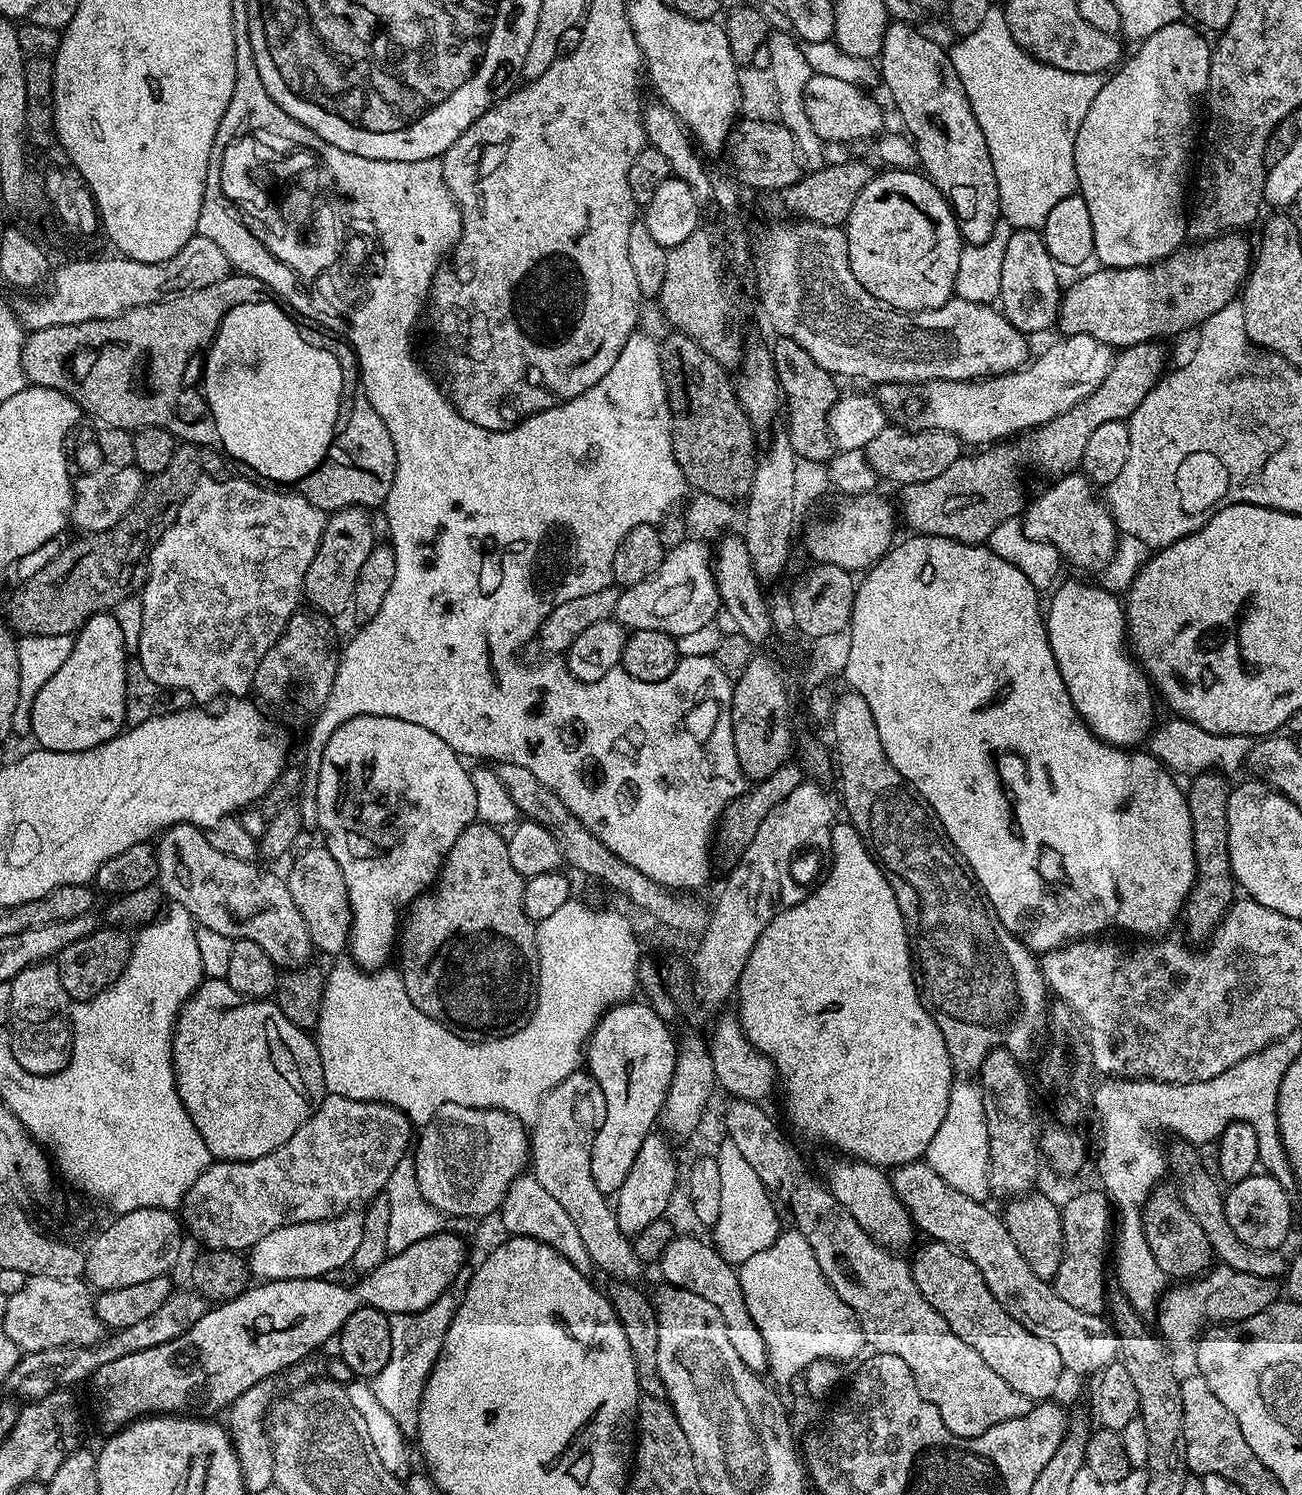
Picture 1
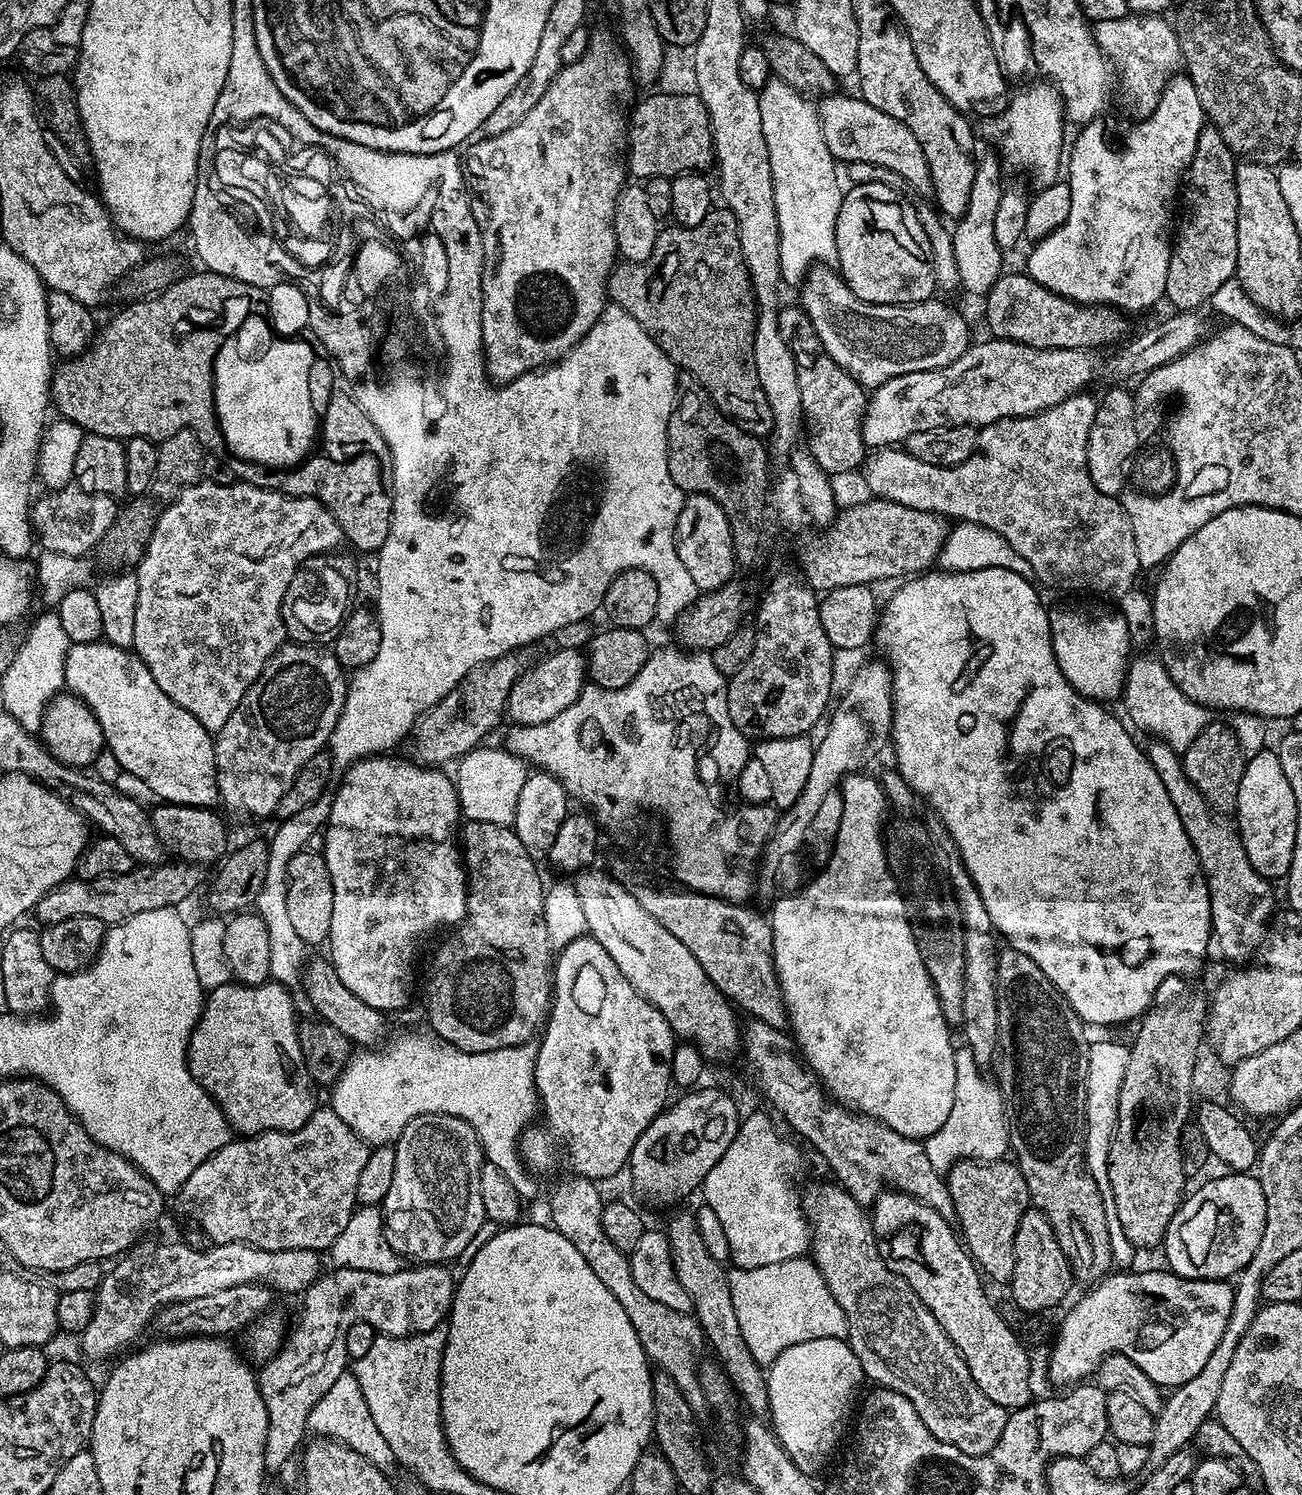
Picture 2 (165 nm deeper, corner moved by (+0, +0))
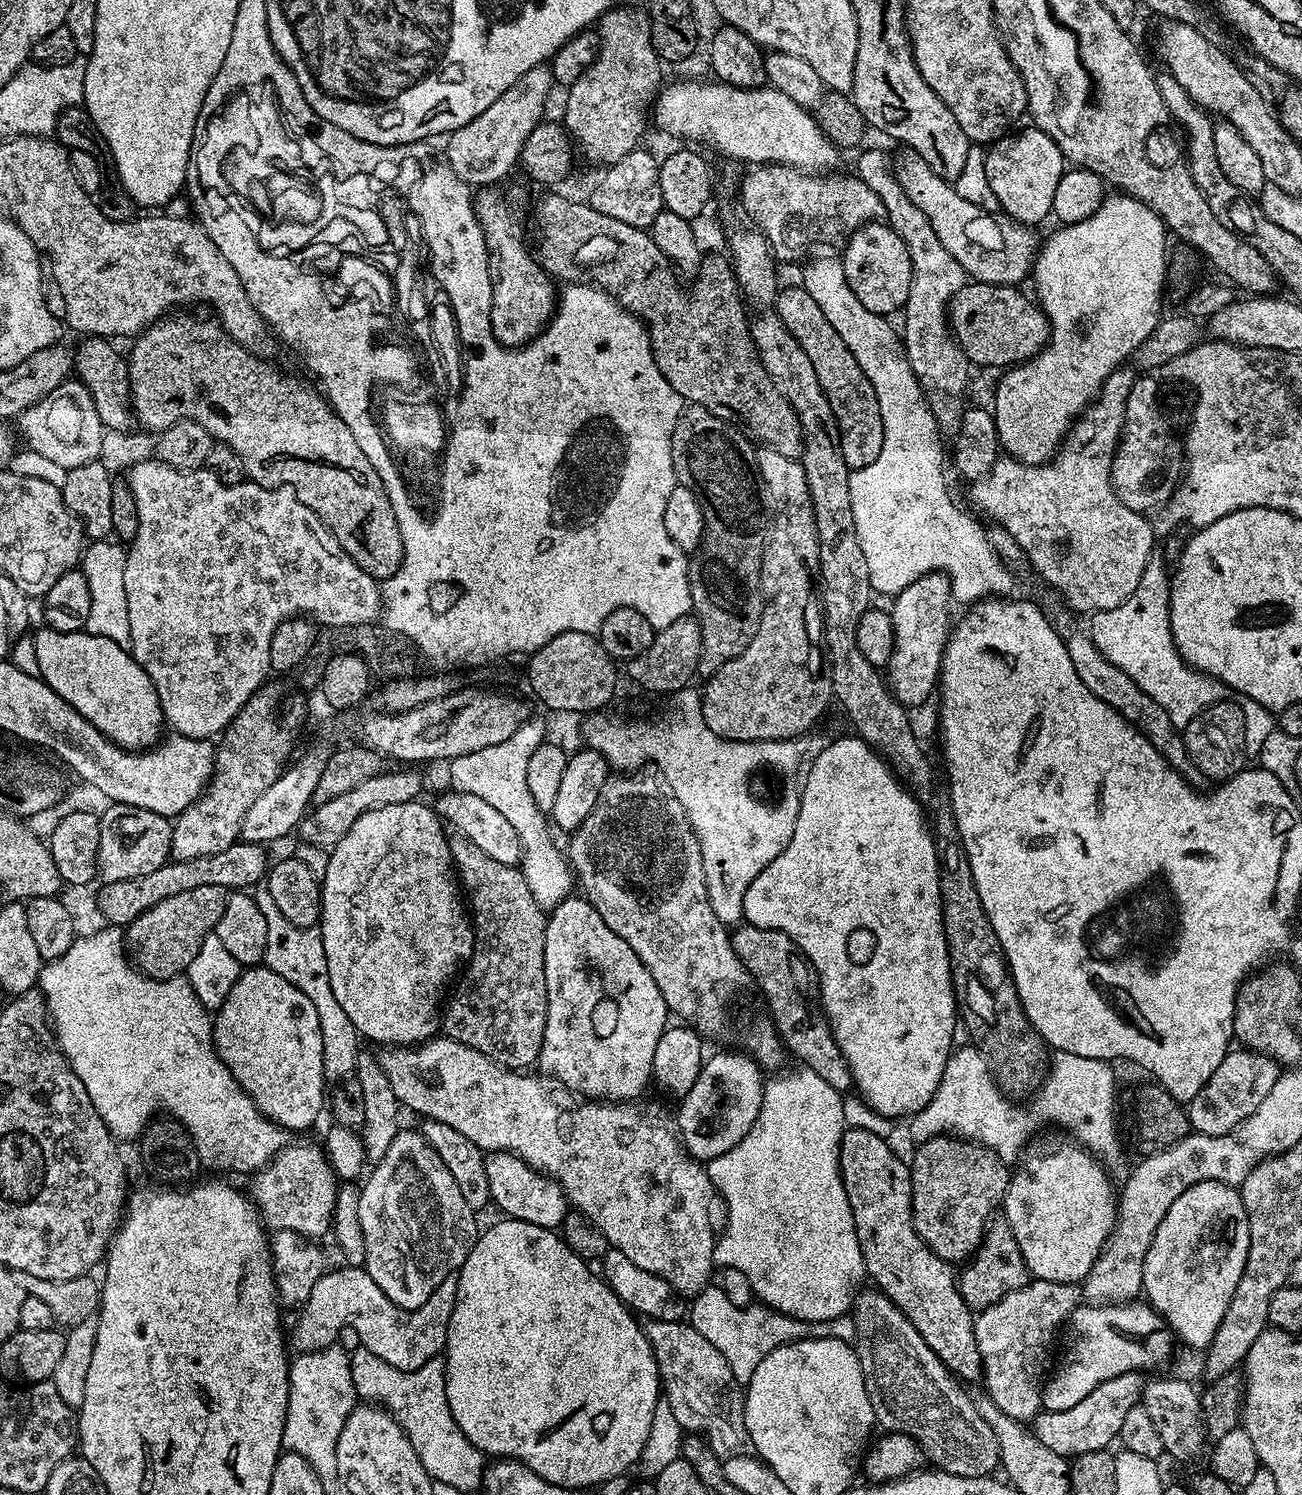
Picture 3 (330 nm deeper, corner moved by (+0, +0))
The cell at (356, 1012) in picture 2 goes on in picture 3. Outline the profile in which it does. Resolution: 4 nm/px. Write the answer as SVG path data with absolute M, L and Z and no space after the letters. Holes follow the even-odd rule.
M437 1034L430 1040L425 1040L423 1044L415 1046L388 1046L383 1049L384 1053L379 1053L378 1059L382 1070L386 1074L386 1079L390 1081L390 1086L394 1090L394 1098L398 1098L401 1109L417 1112L420 1118L437 1120L446 1126L454 1126L458 1134L466 1134L474 1146L478 1146L485 1153L489 1152L515 1152L517 1156L527 1160L533 1168L551 1176L552 1179L560 1183L560 1189L568 1198L568 1203L577 1212L584 1214L585 1220L605 1236L611 1247L622 1250L634 1266L642 1266L650 1274L662 1278L669 1286L680 1293L685 1298L694 1298L703 1288L709 1287L714 1271L712 1259L716 1249L717 1233L712 1233L712 1196L714 1200L714 1189L712 1180L708 1177L707 1167L701 1161L686 1150L684 1141L680 1139L680 1130L676 1126L676 1117L670 1111L667 1112L660 1104L640 1104L644 1102L580 1102L577 1108L568 1108L565 1112L560 1112L558 1105L552 1101L550 1093L544 1089L545 1081L539 1075L521 1074L519 1071L506 1068L503 1064L497 1064L489 1056L483 1056L478 1050L466 1046L462 1042L452 1040L450 1037Z

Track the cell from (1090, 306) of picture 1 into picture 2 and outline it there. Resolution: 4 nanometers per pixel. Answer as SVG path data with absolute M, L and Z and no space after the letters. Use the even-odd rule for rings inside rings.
M1005 271L1001 274L983 301L984 316L988 319L988 328L992 331L989 333L993 337L1013 340L1031 348L1101 350L1107 344L1120 339L1123 341L1129 335L1129 317L1120 309L1106 304L1079 304L1020 272Z

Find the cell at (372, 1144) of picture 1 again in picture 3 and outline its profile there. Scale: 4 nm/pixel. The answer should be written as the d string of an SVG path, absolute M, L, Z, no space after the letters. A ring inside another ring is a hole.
M289 1143L259 1169L251 1180L250 1199L269 1229L294 1230L305 1238L329 1235L332 1212L336 1209L338 1177L323 1147Z

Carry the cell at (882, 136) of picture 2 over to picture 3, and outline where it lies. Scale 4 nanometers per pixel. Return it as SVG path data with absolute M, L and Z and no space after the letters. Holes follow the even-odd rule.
M911 150L903 153L905 156L895 161L894 171L902 190L906 190L906 196L930 222L930 227L934 229L934 234L938 234L938 242L946 246L948 251L958 266L962 266L965 277L971 278L978 284L1010 284L1013 286L1023 285L1023 280L1029 279L1033 264L1036 263L1036 254L1038 251L1038 239L1031 227L1023 224L1017 224L1015 220L1009 220L1003 214L993 214L983 212L974 202L966 202L962 194L949 181L943 180L930 166L926 166L926 158L922 158L918 153Z

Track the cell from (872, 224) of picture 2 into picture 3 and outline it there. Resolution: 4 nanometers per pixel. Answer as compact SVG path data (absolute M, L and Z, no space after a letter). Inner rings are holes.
M884 222L864 224L853 236L848 237L843 245L842 259L846 270L846 282L850 282L850 290L854 290L854 298L879 316L891 317L892 312L899 313L908 300L912 282L912 262L906 250L906 242Z

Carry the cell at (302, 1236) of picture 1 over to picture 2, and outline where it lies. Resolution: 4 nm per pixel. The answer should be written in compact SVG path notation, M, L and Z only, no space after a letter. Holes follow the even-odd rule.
M182 1240L174 1243L166 1242L157 1247L148 1247L144 1254L141 1249L129 1249L122 1256L109 1273L101 1277L100 1285L95 1292L96 1302L94 1314L83 1331L79 1333L80 1348L90 1360L102 1360L124 1347L132 1341L148 1323L155 1319L161 1308L178 1301L190 1298L202 1298L218 1293L220 1289L229 1289L230 1286L264 1284L275 1293L302 1294L316 1279L319 1279L320 1268L319 1253L306 1250L266 1251L253 1248L246 1243L215 1244L206 1251L192 1250Z

